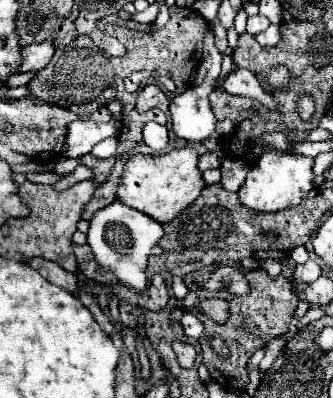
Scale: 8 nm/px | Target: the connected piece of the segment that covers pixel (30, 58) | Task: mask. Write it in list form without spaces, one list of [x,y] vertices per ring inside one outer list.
[[[51,38],[43,40],[43,42],[33,42],[25,48],[25,54],[23,54],[23,66],[21,66],[21,72],[29,72],[29,70],[41,70],[51,54],[55,54],[55,44]]]

